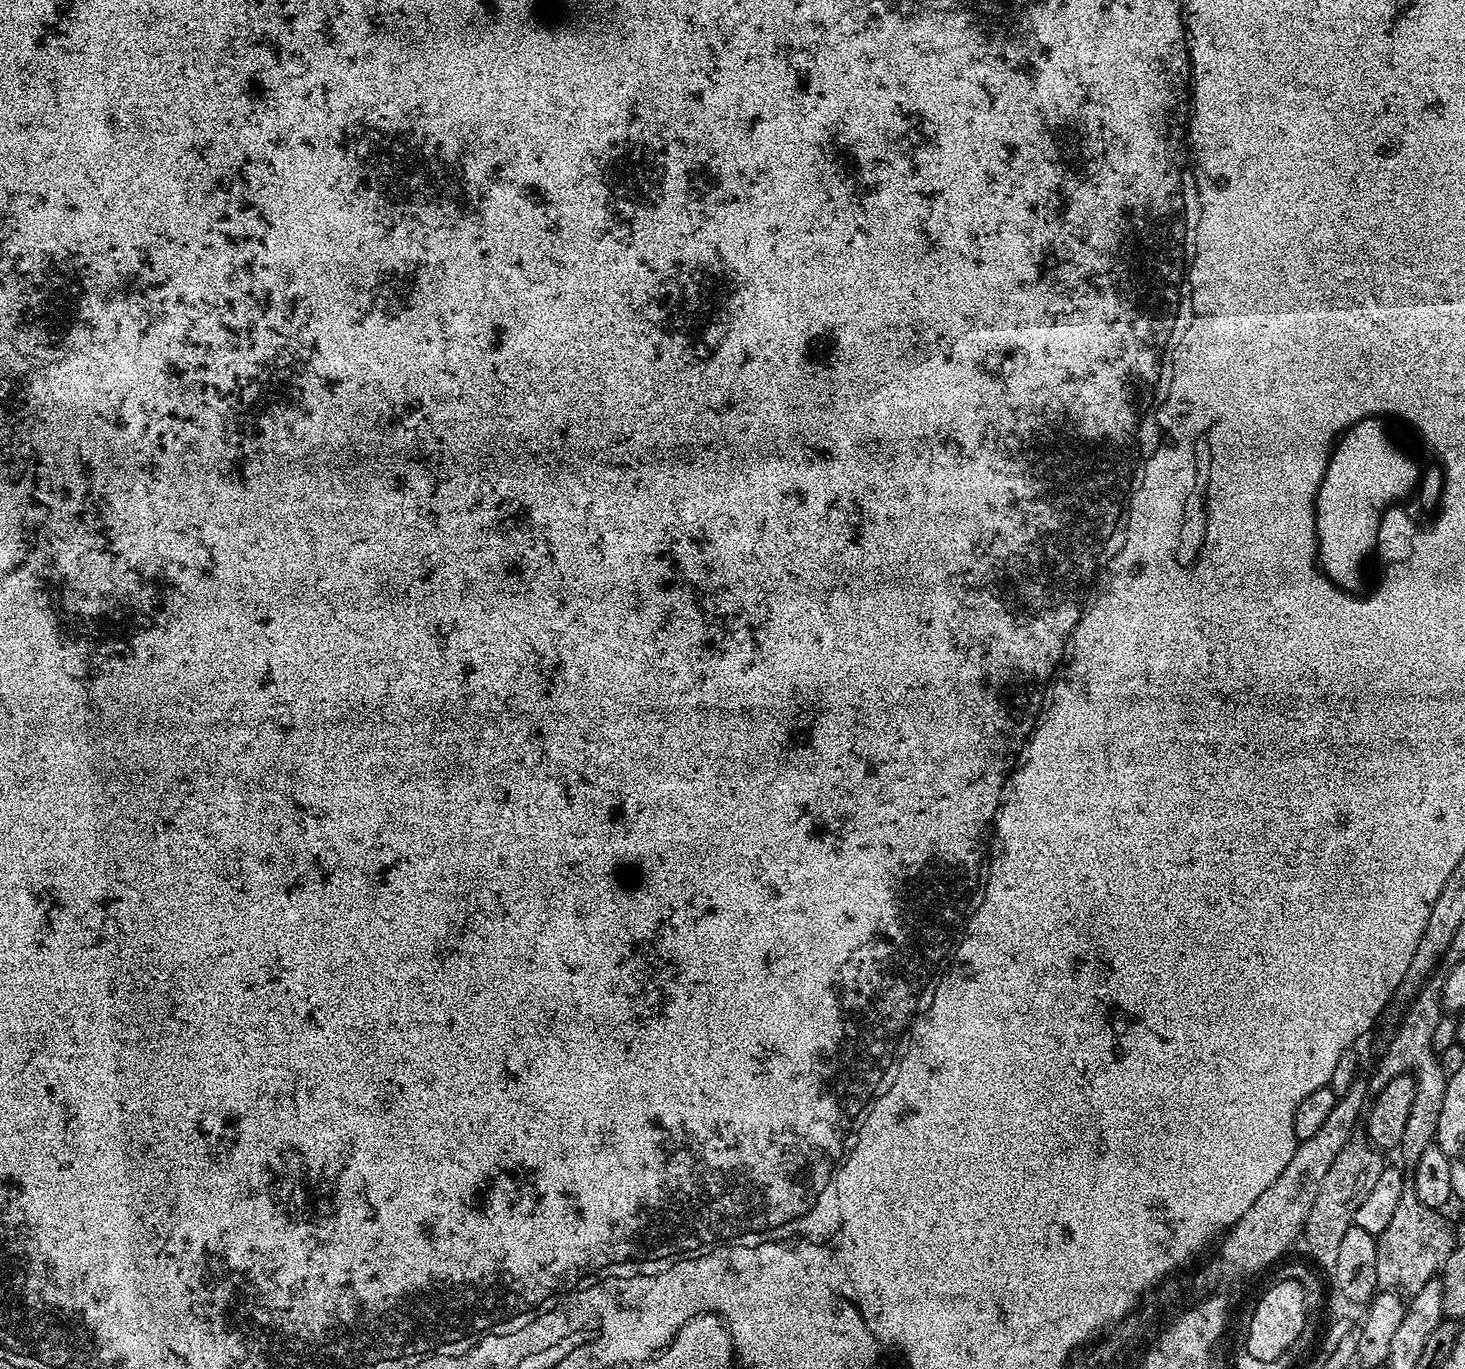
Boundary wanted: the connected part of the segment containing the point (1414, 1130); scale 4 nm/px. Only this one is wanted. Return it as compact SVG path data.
M1386 1044L1382 1054L1378 1068L1381 1077L1384 1078L1405 1075L1409 1071L1408 1064L1414 1064L1412 1069L1412 1074L1416 1077L1414 1106L1410 1108L1410 1115L1406 1118L1405 1132L1402 1133L1402 1142L1398 1149L1398 1154L1401 1154L1408 1167L1412 1168L1425 1150L1435 1143L1442 1101L1448 1084L1447 1077L1441 1068L1439 1055L1432 1048L1391 1048Z

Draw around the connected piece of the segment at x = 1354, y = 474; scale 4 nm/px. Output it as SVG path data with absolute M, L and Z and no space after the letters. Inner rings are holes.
M1367 412L1365 416L1356 416L1356 420L1344 424L1344 428L1332 436L1324 461L1324 472L1320 472L1320 489L1316 495L1316 549L1312 552L1312 568L1316 568L1316 576L1320 576L1328 588L1336 588L1340 596L1348 596L1348 600L1374 602L1380 588L1384 588L1384 580L1388 580L1395 568L1409 564L1414 559L1416 544L1420 544L1436 524L1440 524L1440 516L1444 516L1444 496L1448 496L1448 464L1444 464L1440 448L1424 436L1420 424L1412 424L1412 420L1408 420L1408 416L1400 416L1400 412Z

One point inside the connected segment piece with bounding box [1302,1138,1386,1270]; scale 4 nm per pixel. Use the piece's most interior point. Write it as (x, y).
(1352, 1175)

